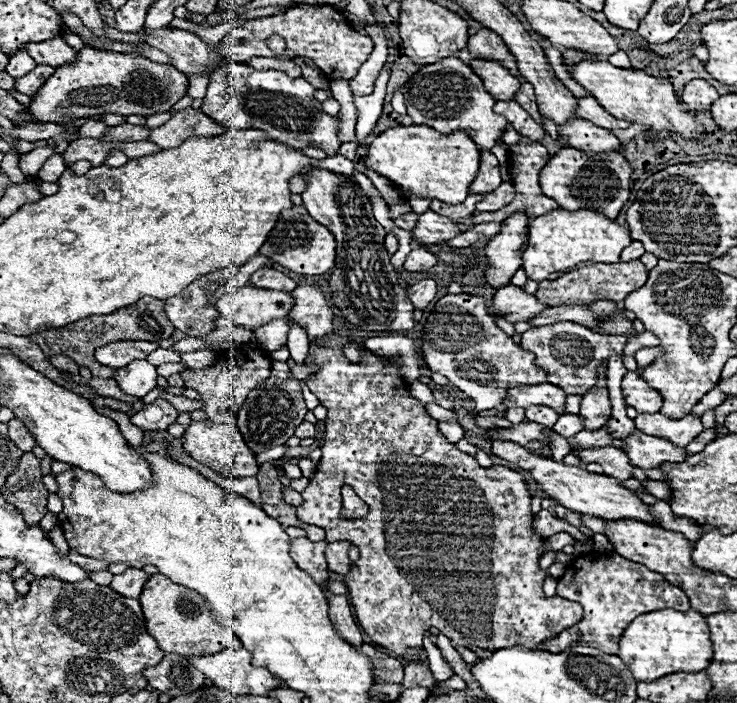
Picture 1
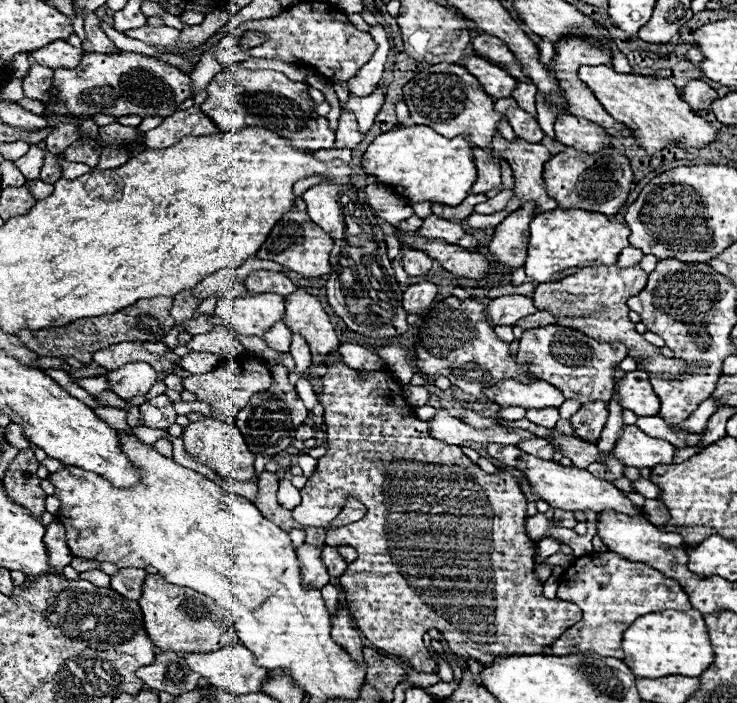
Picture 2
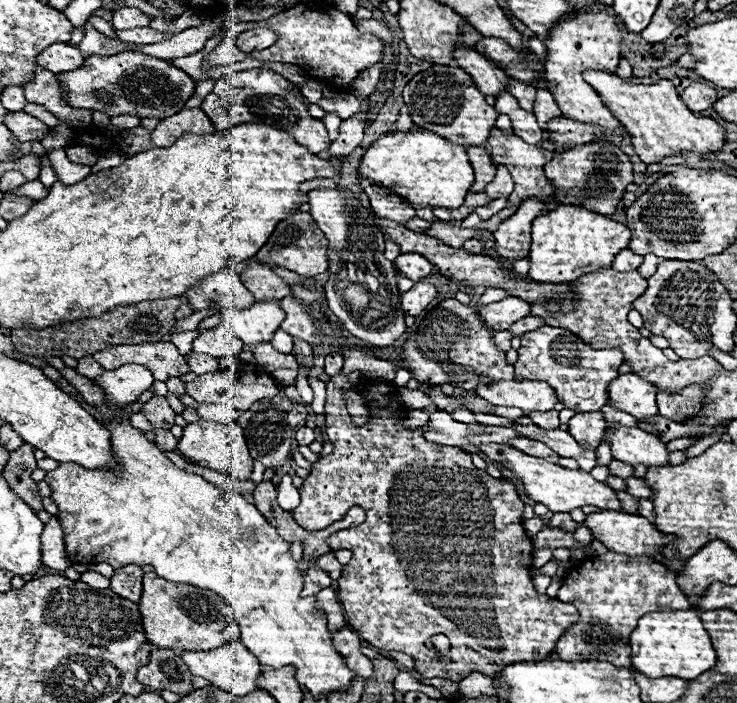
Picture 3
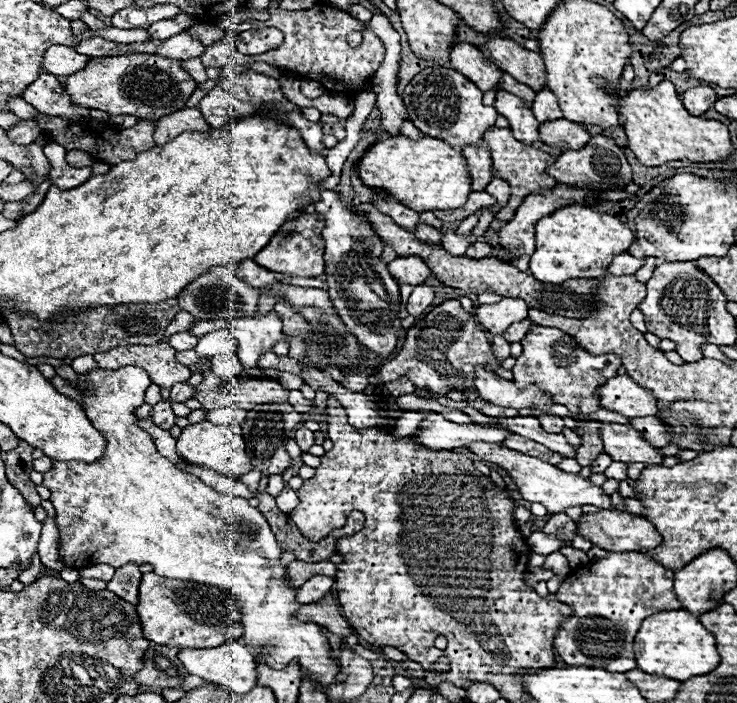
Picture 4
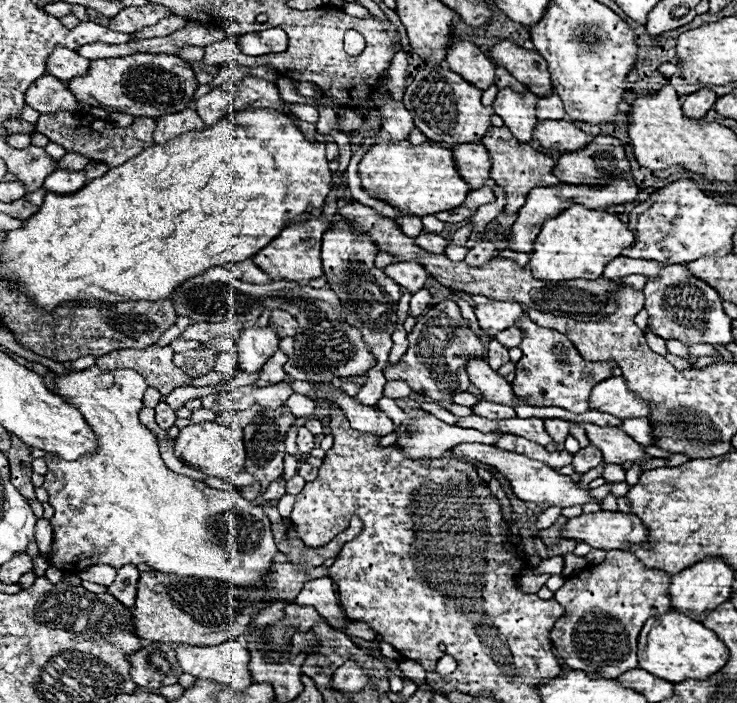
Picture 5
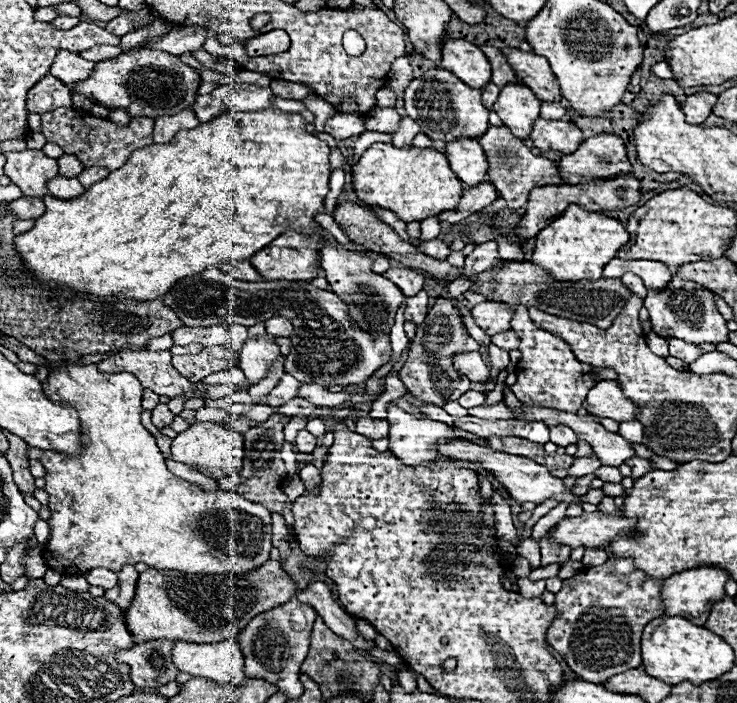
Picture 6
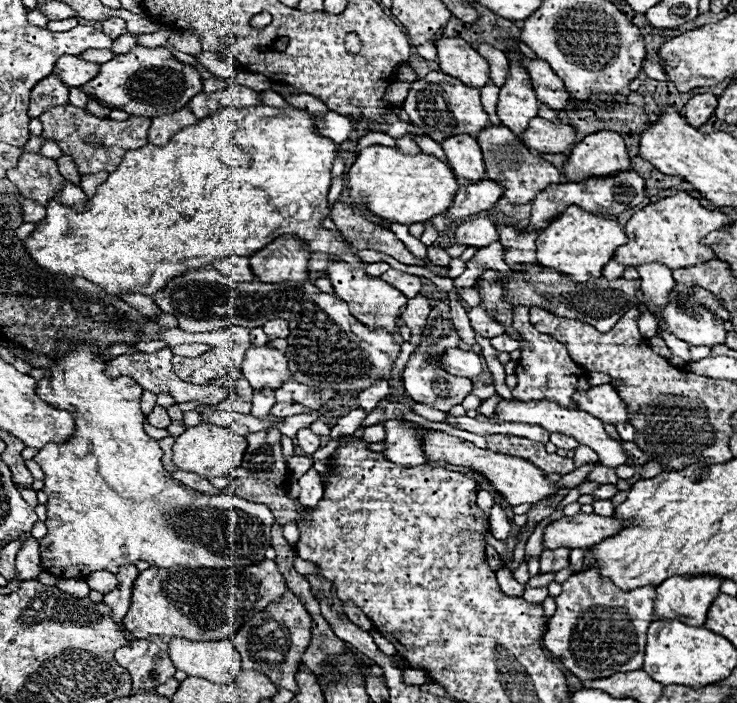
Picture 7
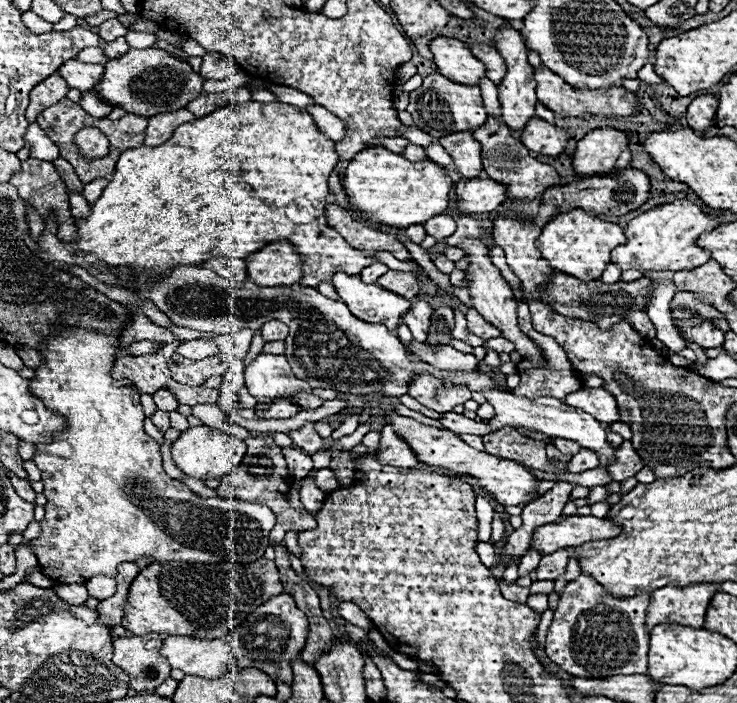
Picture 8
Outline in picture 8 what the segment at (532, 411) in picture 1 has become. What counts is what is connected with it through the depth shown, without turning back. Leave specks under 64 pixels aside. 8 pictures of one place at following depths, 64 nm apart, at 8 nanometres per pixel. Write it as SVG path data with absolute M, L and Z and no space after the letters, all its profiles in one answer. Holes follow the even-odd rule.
M552 438L552 442L562 454L576 454L580 450L578 442L572 442L572 440L566 440L566 438Z

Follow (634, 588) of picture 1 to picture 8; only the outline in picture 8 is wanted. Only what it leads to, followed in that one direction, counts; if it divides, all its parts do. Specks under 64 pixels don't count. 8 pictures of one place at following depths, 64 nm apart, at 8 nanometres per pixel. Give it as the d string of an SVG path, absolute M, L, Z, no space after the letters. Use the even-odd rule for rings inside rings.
M580 574L568 582L546 636L548 658L572 676L610 678L612 674L646 674L648 630L646 612L650 594L614 598L592 576Z

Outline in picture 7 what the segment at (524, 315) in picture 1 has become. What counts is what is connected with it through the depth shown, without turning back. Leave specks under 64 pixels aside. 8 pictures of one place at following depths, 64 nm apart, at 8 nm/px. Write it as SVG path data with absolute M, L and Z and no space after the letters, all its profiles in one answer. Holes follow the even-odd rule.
M474 306L474 308L468 312L468 316L470 316L472 328L474 328L476 332L480 332L482 336L486 336L486 338L494 338L494 336L500 336L500 334L506 332L506 330L504 330L504 324L498 322L496 318L492 318L492 316L486 312L484 306Z

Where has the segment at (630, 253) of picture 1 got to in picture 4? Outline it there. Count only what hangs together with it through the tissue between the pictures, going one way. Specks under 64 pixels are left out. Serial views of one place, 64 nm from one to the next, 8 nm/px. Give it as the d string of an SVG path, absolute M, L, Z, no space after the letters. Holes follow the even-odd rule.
M622 252L618 254L612 264L608 266L608 274L614 274L614 276L622 276L626 274L634 274L638 268L644 266L644 260L642 258L634 258L632 254L628 252Z

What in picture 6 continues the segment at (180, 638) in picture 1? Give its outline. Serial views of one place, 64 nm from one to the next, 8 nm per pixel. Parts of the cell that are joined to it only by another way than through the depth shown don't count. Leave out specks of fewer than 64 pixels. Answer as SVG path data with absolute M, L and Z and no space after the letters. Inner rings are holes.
M268 560L264 566L256 568L252 574L244 578L232 578L228 574L180 574L176 570L154 570L148 568L140 574L136 596L132 606L126 612L128 630L134 634L136 640L172 640L172 642L194 642L194 644L214 644L224 642L228 638L236 638L244 630L244 626L258 614L288 602L292 596L298 594L296 582L290 574L274 560Z

